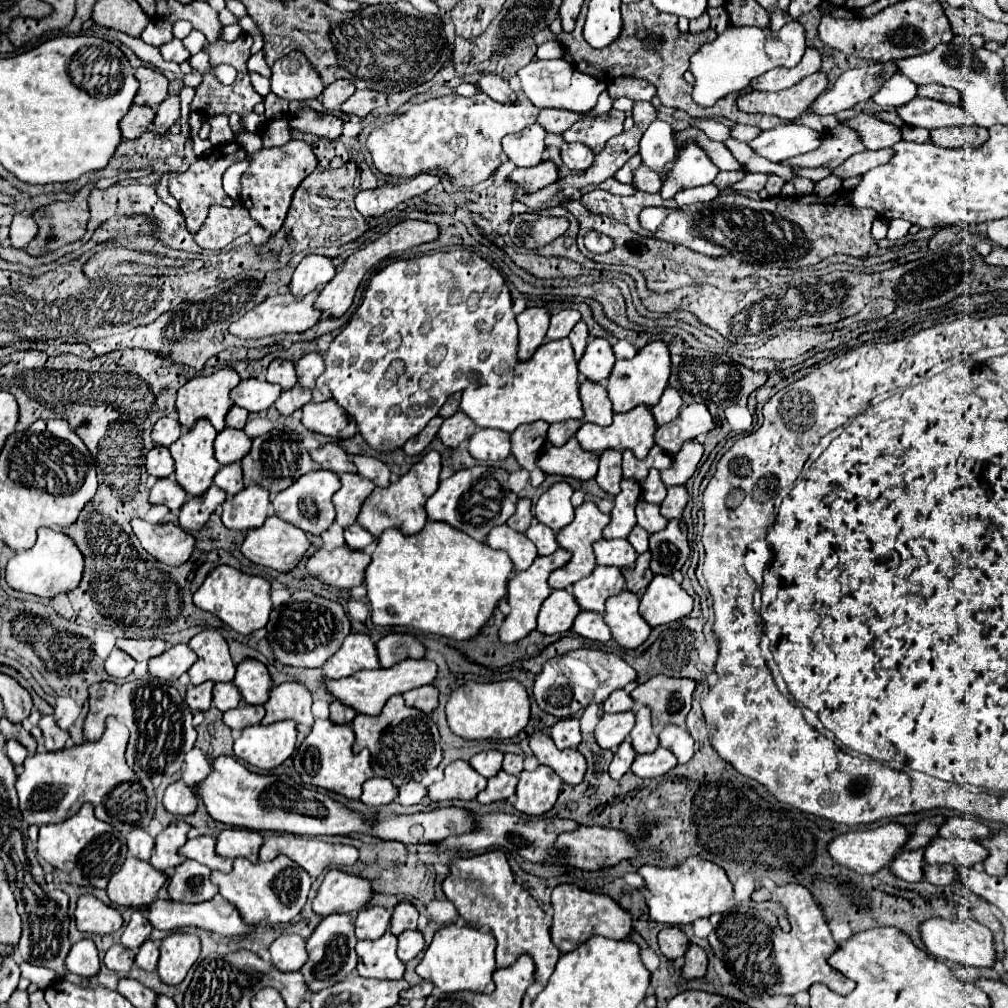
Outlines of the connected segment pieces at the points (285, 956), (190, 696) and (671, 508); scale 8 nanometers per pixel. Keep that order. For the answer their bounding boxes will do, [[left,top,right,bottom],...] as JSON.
[[269,935,307,971],[185,681,213,711],[661,485,689,519]]

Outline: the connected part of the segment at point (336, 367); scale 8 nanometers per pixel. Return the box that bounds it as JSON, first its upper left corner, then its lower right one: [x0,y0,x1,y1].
[319,249,517,451]

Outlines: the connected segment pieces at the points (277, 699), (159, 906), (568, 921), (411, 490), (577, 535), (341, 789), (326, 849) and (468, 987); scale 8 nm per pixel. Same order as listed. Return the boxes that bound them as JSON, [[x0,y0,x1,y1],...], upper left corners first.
[[261,683,313,725],[147,895,253,935],[551,885,631,953],[357,451,441,537],[549,501,609,589],[295,719,373,799],[259,835,359,879],[417,923,495,993]]

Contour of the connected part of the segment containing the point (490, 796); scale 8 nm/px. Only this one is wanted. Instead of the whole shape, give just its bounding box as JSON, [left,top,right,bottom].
[477,773,517,805]

